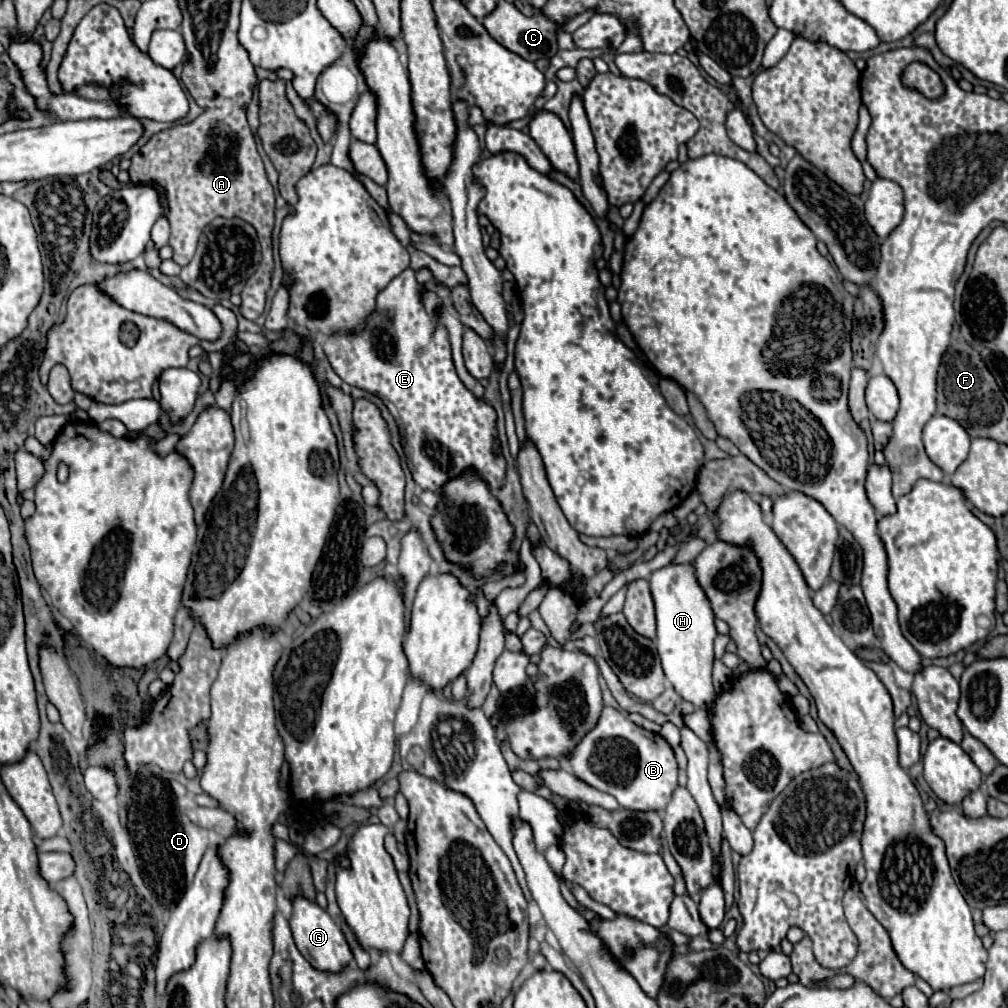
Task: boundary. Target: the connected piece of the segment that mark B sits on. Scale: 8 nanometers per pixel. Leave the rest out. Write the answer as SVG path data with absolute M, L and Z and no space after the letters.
M616 708L602 710L596 728L592 728L592 732L588 732L588 736L584 736L572 752L568 752L566 762L578 780L600 792L612 794L626 810L664 812L672 792L678 786L676 756L670 744L662 736L650 734L636 726Z

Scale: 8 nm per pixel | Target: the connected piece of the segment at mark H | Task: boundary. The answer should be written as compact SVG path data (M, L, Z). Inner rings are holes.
M668 564L656 572L652 572L650 592L656 608L656 626L658 626L658 654L664 668L666 678L674 686L674 690L696 708L708 710L714 702L716 692L712 686L712 662L714 652L712 644L718 636L714 626L714 612L710 600L696 580L696 572L692 564Z

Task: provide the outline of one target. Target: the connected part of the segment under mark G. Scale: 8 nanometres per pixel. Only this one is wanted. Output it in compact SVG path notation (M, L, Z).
M296 896L292 900L292 916L290 916L290 928L292 928L292 936L296 940L298 950L304 954L304 958L320 970L328 970L328 972L336 972L340 970L344 964L352 962L352 950L340 930L340 926L330 918L330 914L326 910L322 910L316 902L304 898L304 896Z

